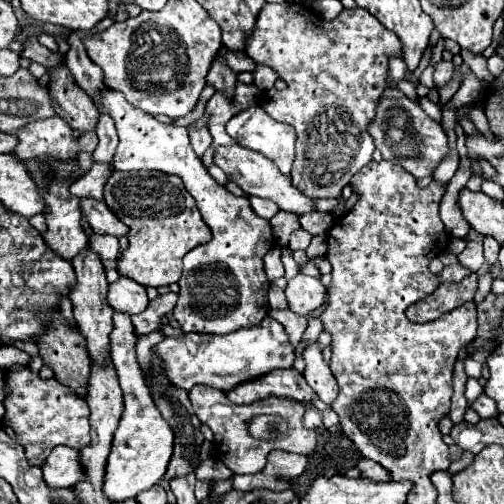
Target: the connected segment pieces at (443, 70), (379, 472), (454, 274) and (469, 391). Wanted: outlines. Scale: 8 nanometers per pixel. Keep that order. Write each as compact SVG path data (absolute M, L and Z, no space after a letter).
M440 61L440 63L436 65L436 71L434 71L434 85L436 85L436 89L448 85L450 79L452 79L452 75L454 75L454 67L452 67L452 63Z
M362 457L356 467L360 469L360 477L362 477L362 479L370 479L370 481L390 481L390 479L392 479L390 473L388 473L382 465L374 463L372 459Z
M450 265L450 267L444 267L442 273L438 273L438 281L440 283L458 283L462 281L466 275L470 273L470 269L462 267L462 265Z
M470 377L468 383L466 383L466 399L468 399L468 403L472 405L472 401L474 401L478 395L482 395L482 385L478 383L478 379Z

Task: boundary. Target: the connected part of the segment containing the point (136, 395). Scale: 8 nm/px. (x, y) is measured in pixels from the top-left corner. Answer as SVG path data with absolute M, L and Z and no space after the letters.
M114 313L114 331L112 331L112 363L124 391L124 413L120 425L114 433L112 451L106 463L106 477L104 477L104 495L110 503L126 501L136 497L140 491L150 489L158 481L164 479L166 467L172 455L174 435L170 425L162 419L160 411L156 409L152 395L144 383L144 375L136 363L136 333L128 313Z

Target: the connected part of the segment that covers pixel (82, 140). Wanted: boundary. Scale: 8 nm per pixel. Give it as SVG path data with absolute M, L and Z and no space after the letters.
M84 133L78 137L78 149L80 151L94 151L96 145L98 145L98 137L94 133Z

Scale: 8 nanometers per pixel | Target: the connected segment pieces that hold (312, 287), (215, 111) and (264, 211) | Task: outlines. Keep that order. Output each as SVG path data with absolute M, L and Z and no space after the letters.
M300 273L287 281L284 292L290 303L290 311L298 315L308 315L310 311L318 309L326 299L326 287L318 277L308 277Z
M214 93L212 99L206 105L206 113L208 113L208 131L212 135L212 145L208 147L208 151L201 158L202 163L208 167L213 163L214 151L222 145L234 145L234 141L224 133L224 125L226 121L230 121L232 117L232 103L226 101L220 93Z
M250 197L250 205L252 205L252 209L260 215L260 217L264 217L264 219L272 219L274 215L276 215L276 211L278 211L278 207L272 203L272 201L268 201L268 199L260 199L260 197Z

